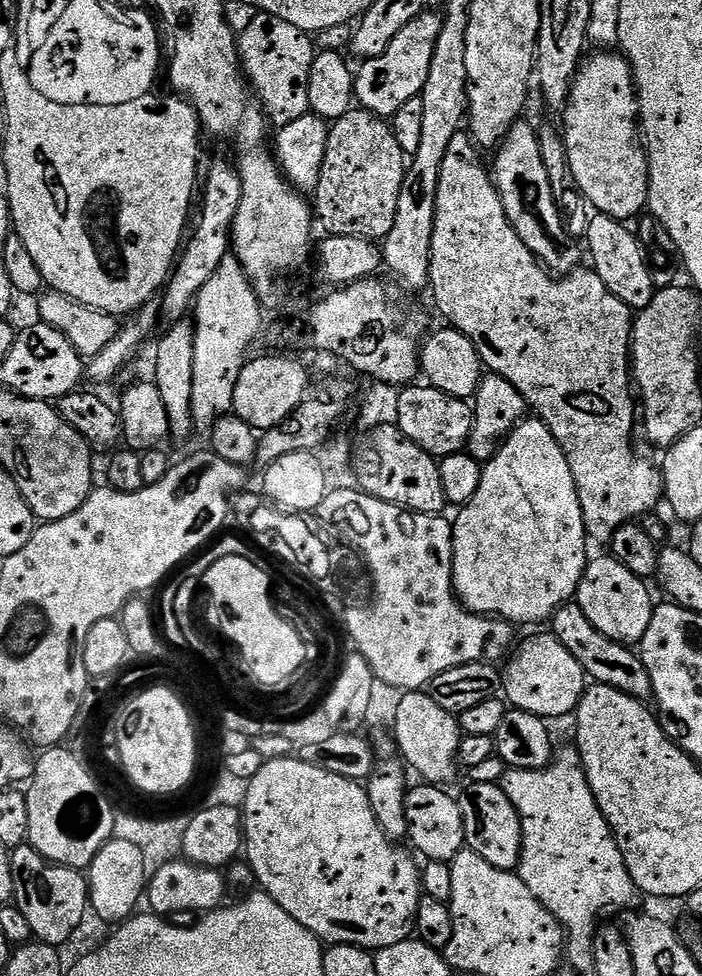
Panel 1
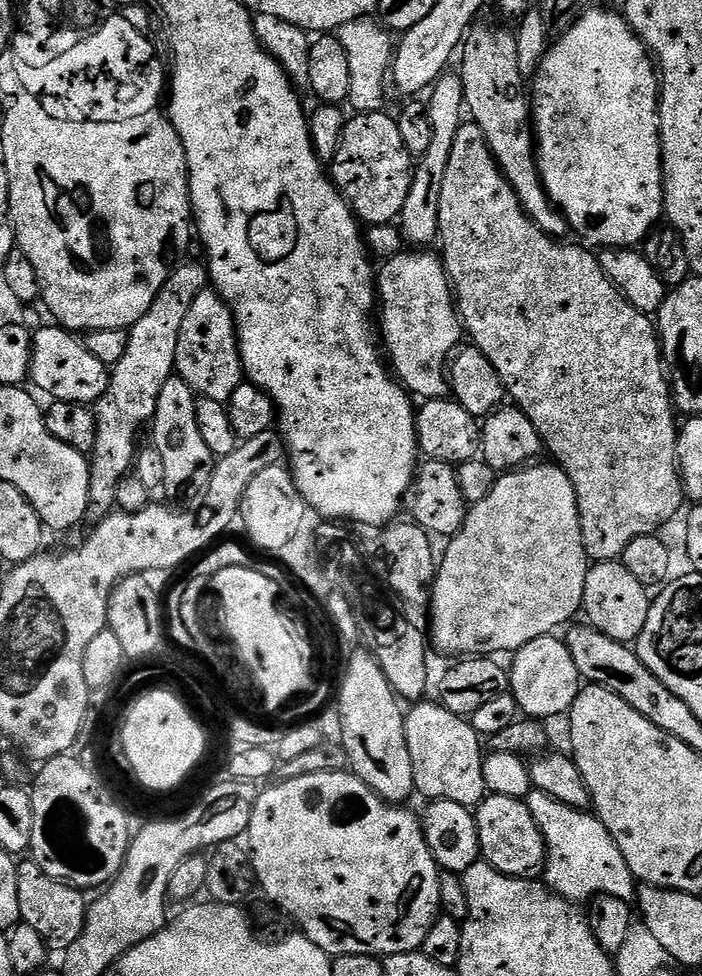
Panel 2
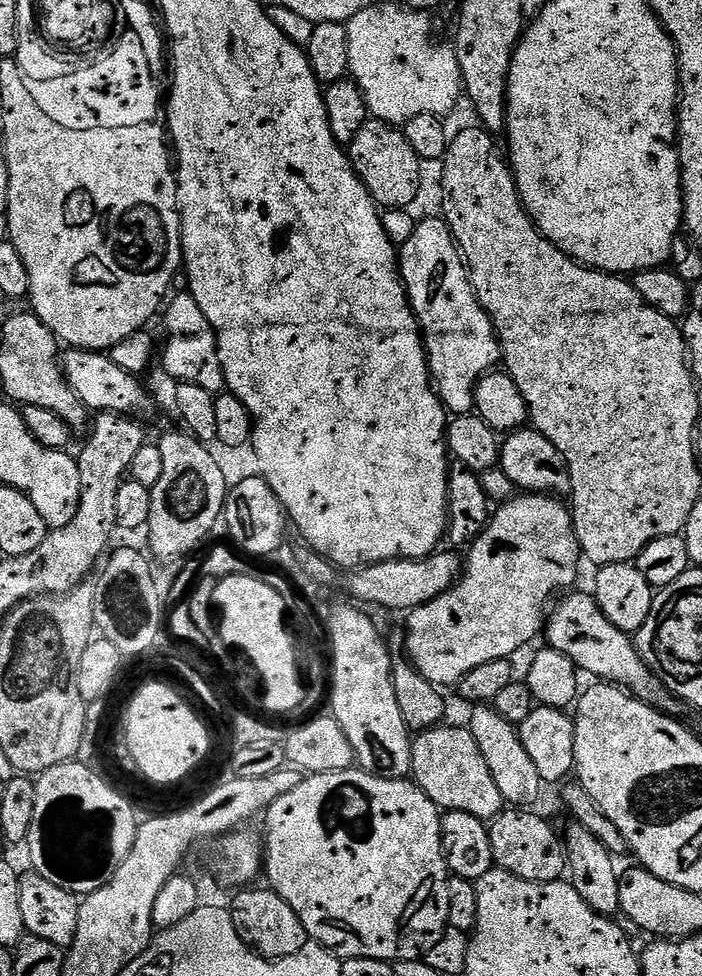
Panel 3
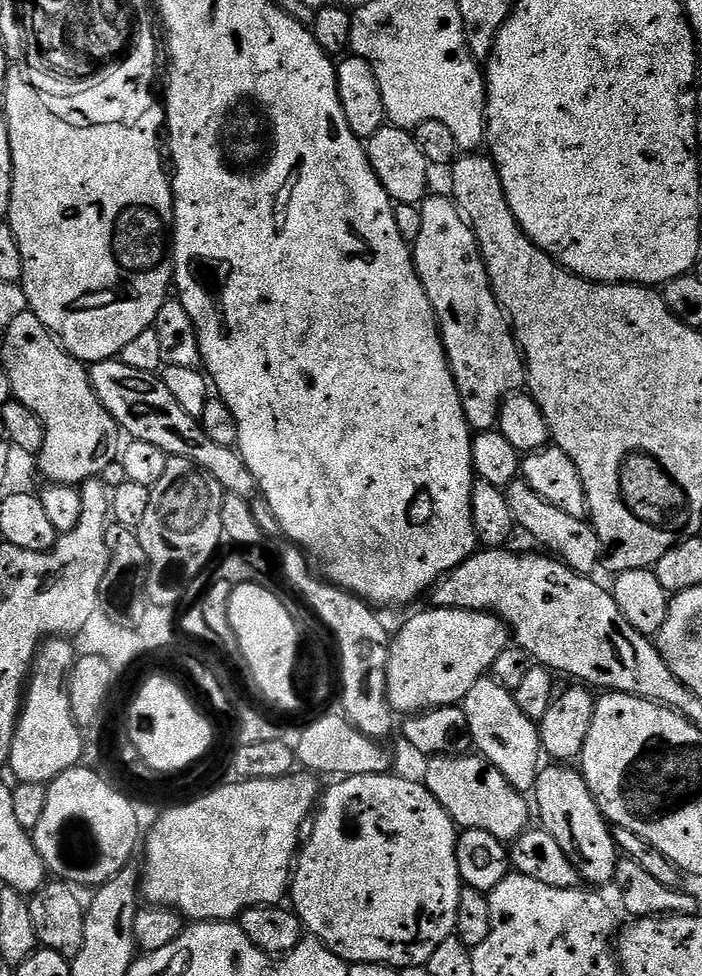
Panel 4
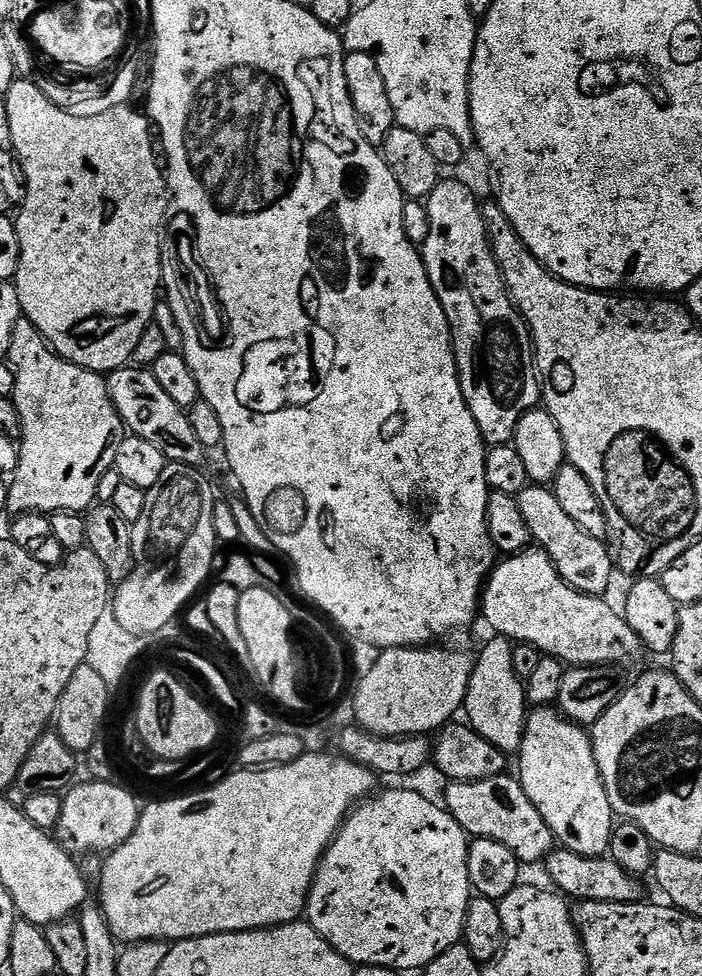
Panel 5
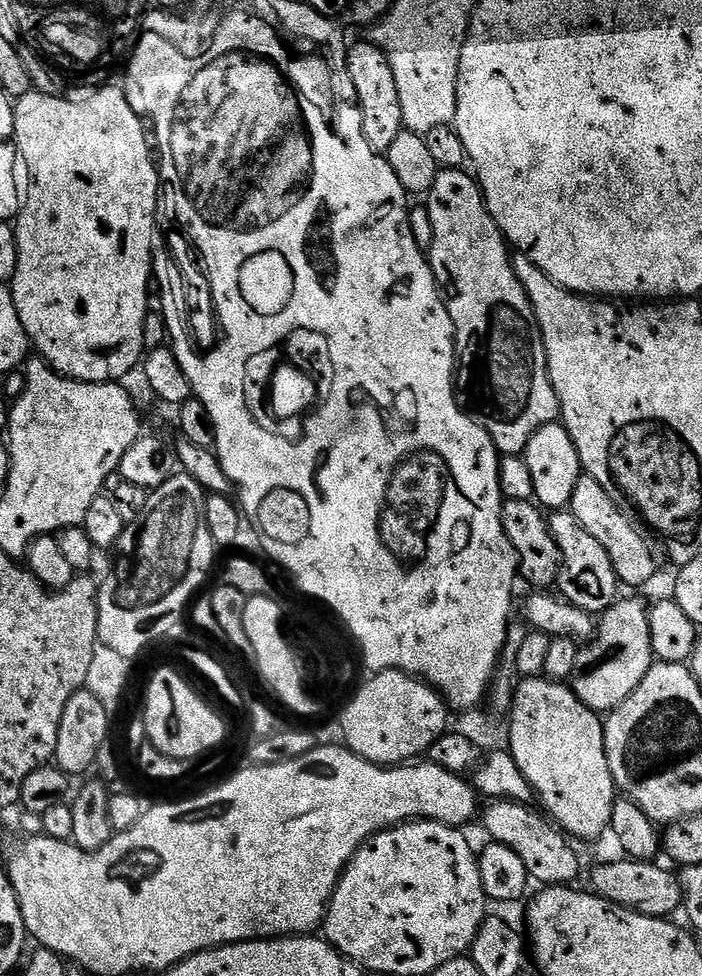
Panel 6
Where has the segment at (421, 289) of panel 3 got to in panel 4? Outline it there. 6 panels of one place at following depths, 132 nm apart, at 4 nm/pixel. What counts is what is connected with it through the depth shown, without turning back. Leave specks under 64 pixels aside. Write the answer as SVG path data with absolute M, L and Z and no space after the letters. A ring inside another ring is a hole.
M429 195L419 205L422 230L414 241L416 273L436 311L436 321L440 323L440 337L448 355L448 364L452 367L458 394L462 398L466 422L473 433L491 432L497 427L500 408L506 397L519 393L525 387L526 365L516 342L516 333L492 292L476 235L472 233L472 225L460 213L456 201L444 196Z

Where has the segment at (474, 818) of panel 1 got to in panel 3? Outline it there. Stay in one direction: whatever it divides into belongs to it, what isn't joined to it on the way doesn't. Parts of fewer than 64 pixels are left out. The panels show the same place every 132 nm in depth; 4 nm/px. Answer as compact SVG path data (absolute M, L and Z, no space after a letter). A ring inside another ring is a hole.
M509 807L488 824L490 846L495 867L506 870L526 882L554 882L568 870L565 841L556 832L548 832L548 824L536 810Z

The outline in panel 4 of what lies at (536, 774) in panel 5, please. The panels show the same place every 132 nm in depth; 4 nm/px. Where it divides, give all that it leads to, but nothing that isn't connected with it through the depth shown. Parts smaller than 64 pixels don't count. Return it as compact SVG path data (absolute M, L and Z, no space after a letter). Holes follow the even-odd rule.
M547 766L540 768L534 789L534 797L536 796L534 808L535 811L536 808L540 811L541 821L539 820L539 823L544 831L551 834L554 842L558 842L558 846L562 846L562 850L570 858L570 862L574 862L574 866L580 872L581 881L587 882L592 886L600 886L596 884L611 885L616 879L616 861L618 859L618 849L616 840L612 837L612 828L608 821L605 820L604 815L600 813L600 807L596 804L595 798L590 794L583 775L575 767L548 767L552 768L547 768Z

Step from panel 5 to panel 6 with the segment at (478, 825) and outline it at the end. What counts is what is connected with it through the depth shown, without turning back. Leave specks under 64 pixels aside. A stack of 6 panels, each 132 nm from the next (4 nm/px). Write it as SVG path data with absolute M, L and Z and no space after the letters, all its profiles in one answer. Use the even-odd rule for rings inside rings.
M497 800L487 806L484 828L492 835L489 837L497 844L510 846L510 850L522 858L529 877L535 883L536 880L540 886L568 886L573 883L572 879L580 872L580 860L568 845L569 837L555 823L549 822L539 811L531 812L528 804L515 804L513 800Z

